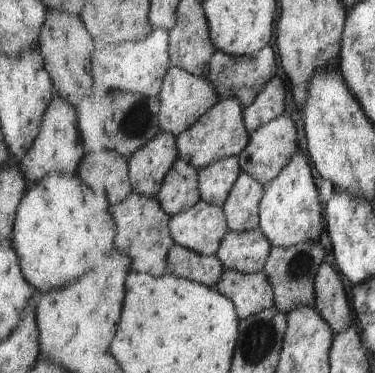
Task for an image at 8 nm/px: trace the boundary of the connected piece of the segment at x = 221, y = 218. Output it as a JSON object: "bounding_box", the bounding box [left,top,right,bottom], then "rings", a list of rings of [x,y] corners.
{"bounding_box":[170,200,230,256],"rings":[[[201,200],[201,202],[188,211],[172,217],[170,231],[176,244],[180,244],[193,252],[205,256],[216,255],[220,250],[224,236],[228,234],[228,230],[230,229],[224,209],[224,207],[212,205]]]}

